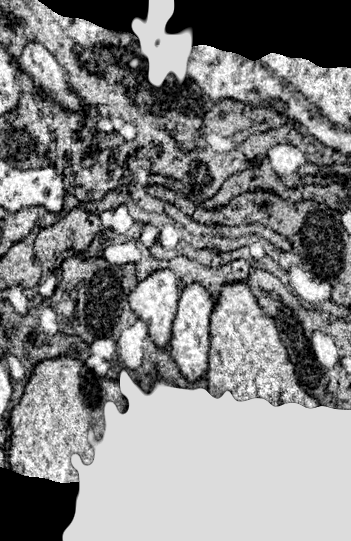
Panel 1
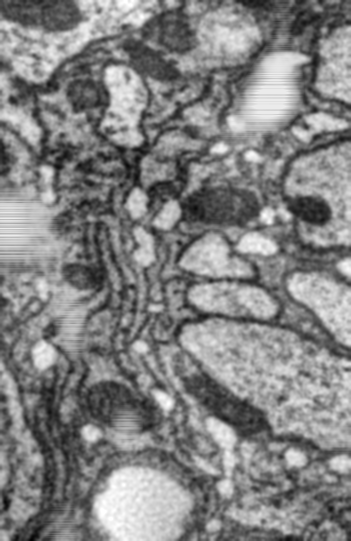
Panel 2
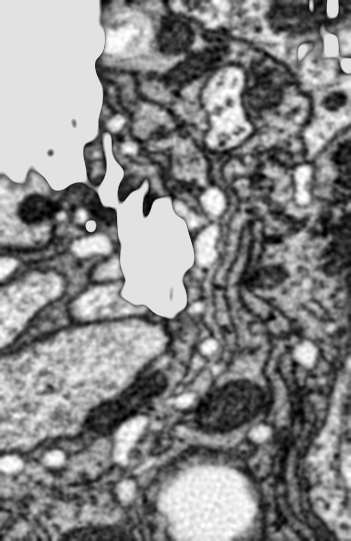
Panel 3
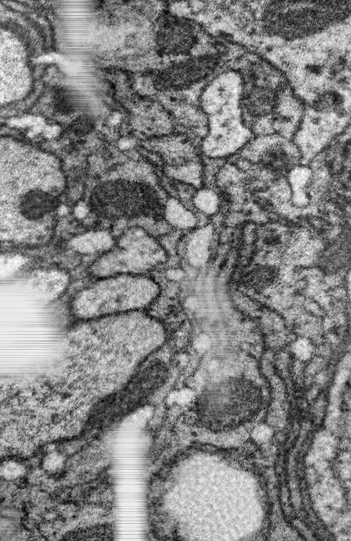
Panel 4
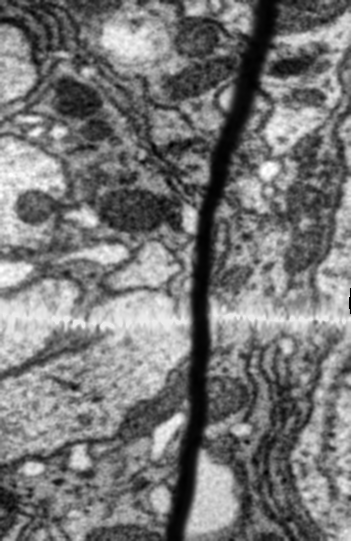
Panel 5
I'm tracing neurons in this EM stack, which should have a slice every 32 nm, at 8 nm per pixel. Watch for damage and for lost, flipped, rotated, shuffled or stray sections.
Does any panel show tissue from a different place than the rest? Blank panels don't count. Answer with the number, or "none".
none

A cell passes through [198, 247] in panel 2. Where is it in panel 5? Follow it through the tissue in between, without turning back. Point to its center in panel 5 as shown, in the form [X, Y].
[154, 265]

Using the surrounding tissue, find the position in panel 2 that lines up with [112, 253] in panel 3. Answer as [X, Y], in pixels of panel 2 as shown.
[238, 253]

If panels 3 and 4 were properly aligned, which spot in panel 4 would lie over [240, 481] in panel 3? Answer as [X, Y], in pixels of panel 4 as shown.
[248, 482]

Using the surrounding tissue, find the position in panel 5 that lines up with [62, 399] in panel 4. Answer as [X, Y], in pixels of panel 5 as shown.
[93, 403]

